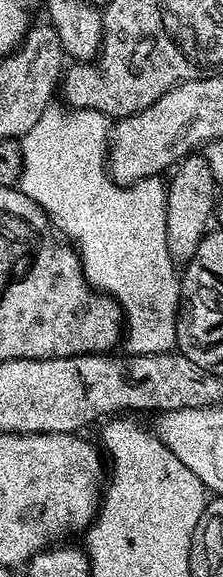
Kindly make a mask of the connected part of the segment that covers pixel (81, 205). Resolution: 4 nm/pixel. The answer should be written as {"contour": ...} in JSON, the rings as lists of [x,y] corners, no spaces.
{"contour":[[[50,103],[39,115],[39,120],[27,135],[20,138],[22,151],[22,173],[19,182],[21,192],[27,195],[27,199],[34,201],[39,208],[48,215],[53,222],[58,234],[64,235],[77,250],[81,258],[81,269],[85,272],[85,278],[94,289],[113,297],[121,305],[124,313],[123,345],[133,355],[151,355],[152,353],[168,353],[177,343],[177,314],[181,304],[181,277],[179,276],[178,262],[173,260],[171,251],[167,247],[167,193],[166,182],[160,176],[148,177],[142,181],[134,181],[128,185],[119,185],[113,180],[107,168],[109,155],[109,138],[111,136],[111,121],[99,111],[94,109],[71,109],[61,103]]]}

